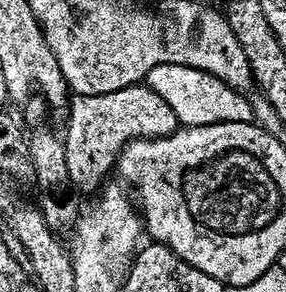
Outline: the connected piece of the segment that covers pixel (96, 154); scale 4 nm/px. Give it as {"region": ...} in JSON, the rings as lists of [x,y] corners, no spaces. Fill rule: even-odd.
{"region":[[[135,84],[116,92],[104,92],[100,96],[74,94],[69,99],[66,114],[66,163],[71,187],[75,191],[93,195],[107,181],[117,154],[135,138],[157,136],[166,138],[179,129],[176,112],[156,96],[152,87]],[[95,189],[95,190],[94,190]],[[94,190],[94,191],[93,191]]]}

